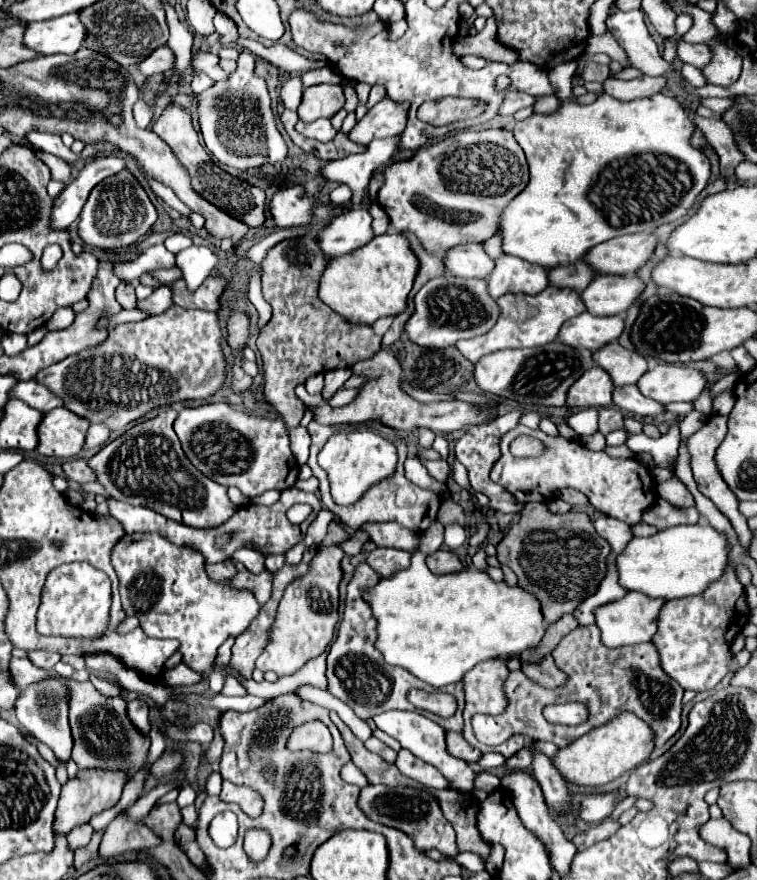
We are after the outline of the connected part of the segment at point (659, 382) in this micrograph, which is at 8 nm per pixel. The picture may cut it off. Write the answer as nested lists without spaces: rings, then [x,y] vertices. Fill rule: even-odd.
[[[659,363],[649,369],[639,381],[639,391],[659,403],[695,401],[705,387],[705,377],[689,367]]]

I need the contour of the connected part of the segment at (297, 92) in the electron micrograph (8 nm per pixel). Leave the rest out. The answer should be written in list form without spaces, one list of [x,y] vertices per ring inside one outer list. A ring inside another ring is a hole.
[[[295,75],[295,77],[289,77],[283,87],[281,87],[281,101],[285,107],[289,109],[297,109],[299,103],[301,103],[301,93],[303,93],[303,85],[301,85],[301,77]]]

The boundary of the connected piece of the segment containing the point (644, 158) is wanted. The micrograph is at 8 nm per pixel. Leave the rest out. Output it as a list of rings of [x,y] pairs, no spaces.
[[[563,63],[549,71],[555,93],[561,95],[561,109],[553,115],[531,115],[513,129],[517,143],[527,155],[531,179],[527,187],[503,209],[499,217],[499,237],[507,255],[521,257],[545,269],[579,261],[591,247],[627,233],[651,231],[663,223],[681,219],[695,197],[709,181],[709,159],[691,145],[695,123],[675,97],[655,93],[651,97],[619,101],[599,95],[589,105],[571,101],[571,79],[577,63]]]

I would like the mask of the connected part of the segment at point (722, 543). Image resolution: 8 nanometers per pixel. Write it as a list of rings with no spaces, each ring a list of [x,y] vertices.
[[[677,525],[657,531],[651,537],[635,537],[617,555],[619,585],[627,591],[639,591],[653,599],[679,599],[699,595],[719,575],[723,575],[729,543],[711,525]]]

